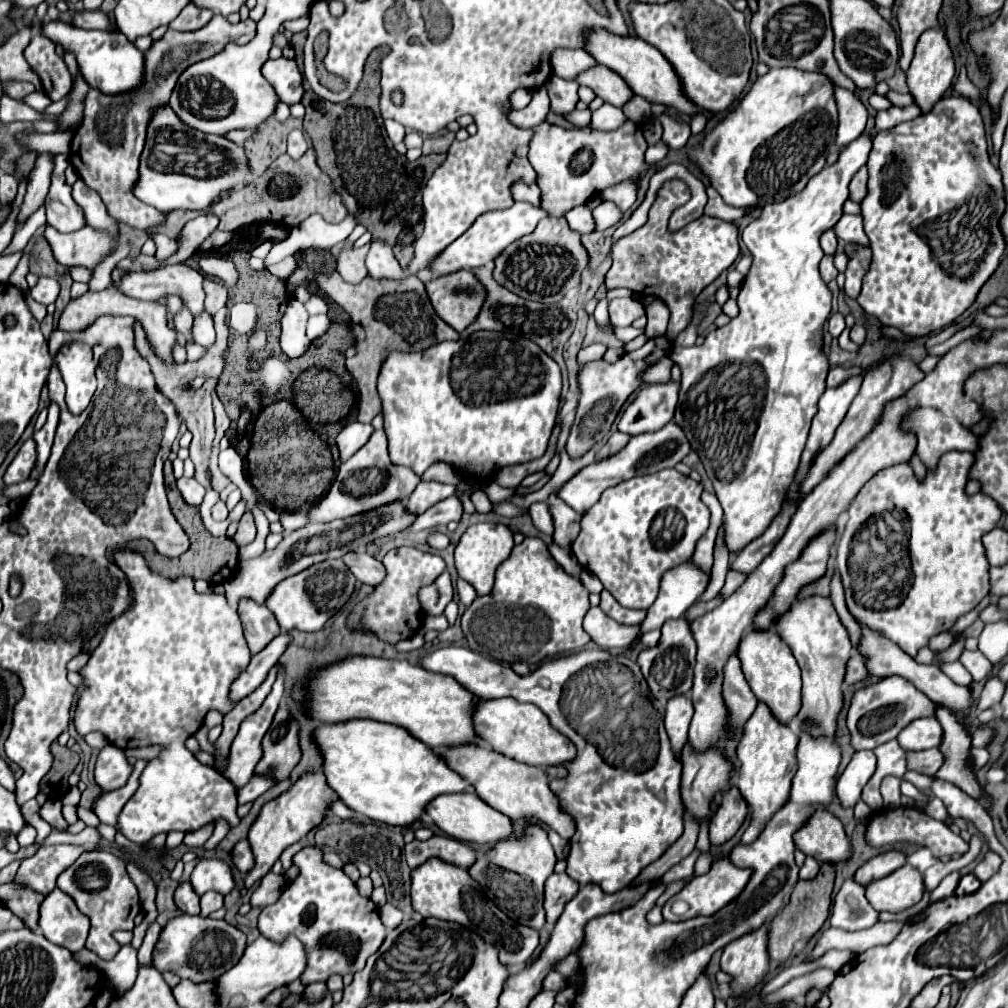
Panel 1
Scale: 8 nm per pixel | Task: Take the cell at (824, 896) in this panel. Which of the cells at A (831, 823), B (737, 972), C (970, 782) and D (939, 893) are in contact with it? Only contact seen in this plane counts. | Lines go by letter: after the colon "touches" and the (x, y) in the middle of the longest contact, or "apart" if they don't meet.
A: touches (829, 861)
B: touches (767, 942)
C: apart
D: apart

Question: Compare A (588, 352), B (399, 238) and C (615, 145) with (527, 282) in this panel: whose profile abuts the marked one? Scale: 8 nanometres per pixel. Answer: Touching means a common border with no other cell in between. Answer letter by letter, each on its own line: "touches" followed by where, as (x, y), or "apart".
A: apart
B: apart
C: touches (556, 216)

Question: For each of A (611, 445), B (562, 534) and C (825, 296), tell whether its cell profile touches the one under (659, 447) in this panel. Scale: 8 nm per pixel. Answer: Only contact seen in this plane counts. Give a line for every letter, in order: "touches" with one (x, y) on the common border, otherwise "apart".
A: touches (616, 452)
B: touches (567, 504)
C: touches (683, 434)

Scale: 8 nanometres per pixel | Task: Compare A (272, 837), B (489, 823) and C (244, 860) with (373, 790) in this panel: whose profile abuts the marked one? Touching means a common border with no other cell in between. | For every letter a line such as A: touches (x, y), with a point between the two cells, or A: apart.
A: touches (327, 784)
B: touches (445, 793)
C: apart

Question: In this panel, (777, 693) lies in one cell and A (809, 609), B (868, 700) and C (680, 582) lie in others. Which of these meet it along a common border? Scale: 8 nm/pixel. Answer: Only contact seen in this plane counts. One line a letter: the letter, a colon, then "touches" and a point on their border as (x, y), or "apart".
A: touches (797, 664)
B: apart
C: apart

